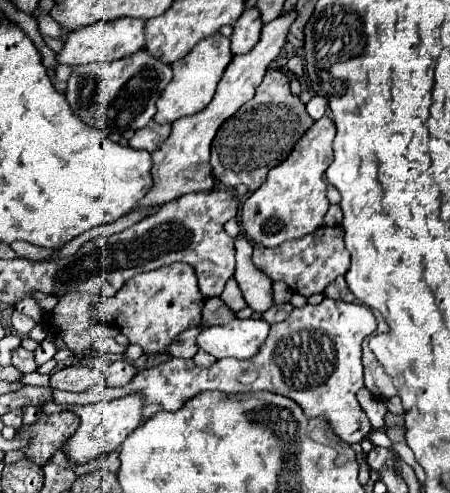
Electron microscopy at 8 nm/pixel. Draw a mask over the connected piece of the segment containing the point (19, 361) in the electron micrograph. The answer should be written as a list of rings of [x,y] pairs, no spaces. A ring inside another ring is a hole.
[[[17,348],[11,352],[11,362],[15,368],[19,368],[23,374],[27,372],[35,372],[37,370],[37,364],[33,360],[33,352],[25,350],[25,348]]]

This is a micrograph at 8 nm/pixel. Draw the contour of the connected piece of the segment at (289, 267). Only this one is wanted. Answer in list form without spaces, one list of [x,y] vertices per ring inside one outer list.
[[[321,226],[313,234],[299,238],[299,240],[285,242],[277,248],[265,248],[261,244],[255,244],[253,264],[273,282],[285,282],[291,292],[303,294],[309,298],[311,294],[323,292],[329,282],[345,274],[349,268],[349,252],[343,246],[343,228],[341,226]]]

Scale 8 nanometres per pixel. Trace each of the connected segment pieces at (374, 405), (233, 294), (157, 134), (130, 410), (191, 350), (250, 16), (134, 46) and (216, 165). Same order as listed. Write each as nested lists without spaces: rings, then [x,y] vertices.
[[[362,388],[357,392],[357,398],[359,398],[359,406],[367,412],[367,418],[371,420],[373,428],[381,428],[383,430],[385,428],[383,426],[383,416],[387,412],[385,404],[381,400],[377,400],[371,392],[367,392],[366,388]]]
[[[229,278],[229,282],[227,282],[227,286],[225,286],[225,290],[223,290],[221,298],[223,298],[223,302],[225,302],[231,310],[243,310],[243,308],[247,306],[247,304],[245,304],[245,300],[243,300],[241,288],[237,286],[235,278]]]
[[[151,120],[145,128],[135,132],[135,136],[129,140],[129,144],[133,148],[153,152],[163,144],[163,140],[169,136],[169,132],[171,132],[171,124],[157,124],[155,120]]]
[[[123,396],[123,398],[117,398],[113,402],[97,402],[97,404],[89,404],[89,406],[75,406],[73,410],[81,418],[77,432],[67,440],[67,456],[75,464],[85,464],[85,462],[101,456],[101,454],[113,452],[115,448],[119,448],[123,444],[123,440],[143,420],[141,418],[141,396]]]
[[[193,328],[193,330],[185,330],[181,332],[181,336],[177,336],[177,340],[173,340],[173,344],[169,346],[169,354],[171,356],[179,356],[179,358],[193,358],[197,348],[197,336],[199,336],[201,328]]]
[[[249,8],[241,14],[241,18],[235,22],[233,26],[233,36],[231,36],[231,52],[233,54],[245,54],[249,52],[261,34],[263,28],[263,20],[261,20],[261,12],[257,12],[257,8]]]
[[[117,18],[117,20],[107,20],[107,22],[95,22],[89,24],[87,28],[73,30],[61,52],[57,54],[59,64],[89,64],[89,62],[113,62],[119,58],[125,58],[139,48],[145,46],[145,20],[137,18]]]
[[[269,68],[263,82],[257,88],[253,100],[243,104],[229,120],[229,136],[225,146],[225,124],[219,128],[213,144],[211,144],[211,166],[213,176],[225,186],[245,184],[249,192],[257,190],[271,168],[281,164],[297,140],[311,128],[315,120],[307,114],[305,104],[299,96],[291,94],[287,78],[279,72]]]

